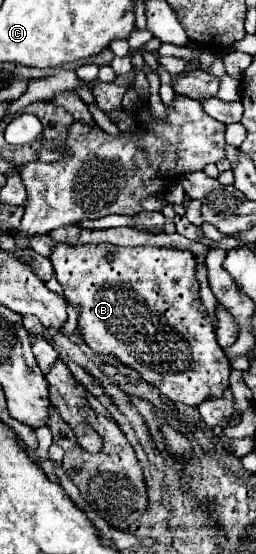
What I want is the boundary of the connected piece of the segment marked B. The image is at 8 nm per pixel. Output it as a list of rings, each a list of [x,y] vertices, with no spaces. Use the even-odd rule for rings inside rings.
[[[55,243],[49,259],[65,299],[81,307],[79,331],[95,353],[119,357],[121,363],[133,367],[151,387],[159,389],[171,401],[191,407],[197,407],[207,397],[219,397],[229,387],[231,365],[215,339],[215,329],[205,307],[197,301],[199,283],[195,279],[193,253],[165,247],[115,247],[107,243],[71,247]],[[107,251],[113,253],[113,261],[105,259]]]

